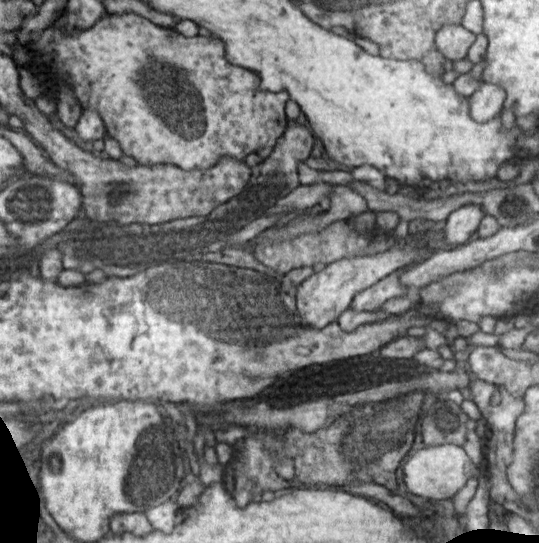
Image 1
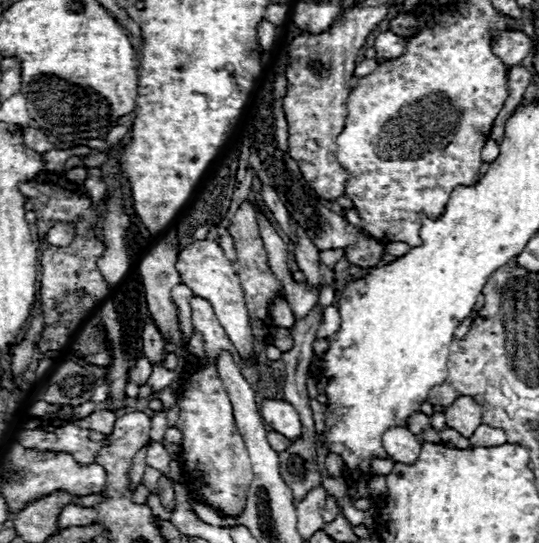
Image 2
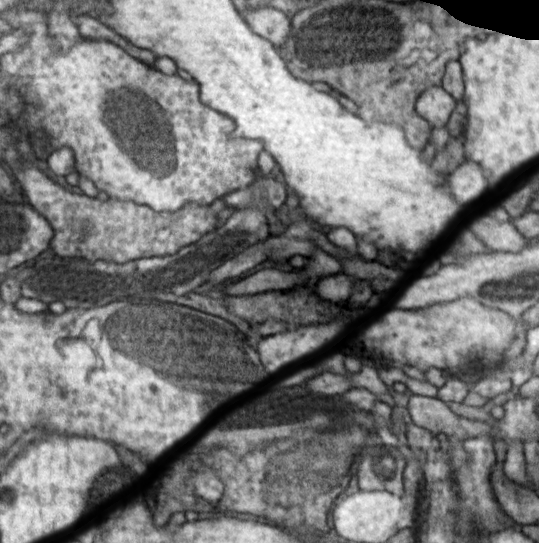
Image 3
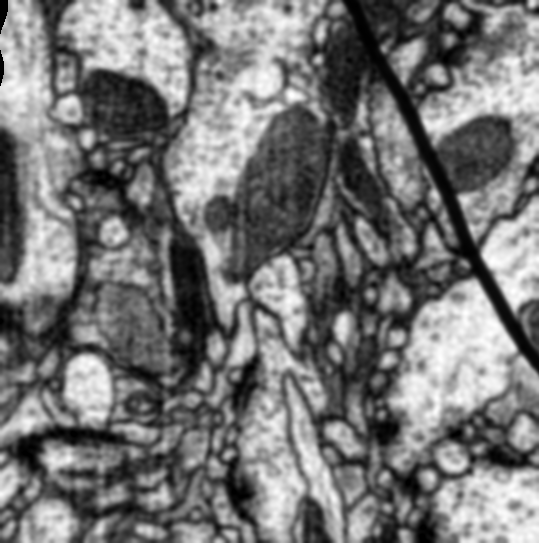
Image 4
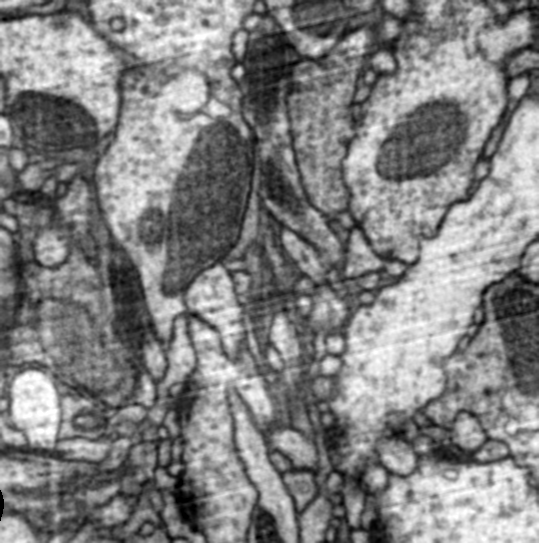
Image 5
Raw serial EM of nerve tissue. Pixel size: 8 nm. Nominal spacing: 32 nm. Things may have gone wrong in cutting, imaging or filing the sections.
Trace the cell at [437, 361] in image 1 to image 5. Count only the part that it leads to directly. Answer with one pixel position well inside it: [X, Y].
[146, 396]

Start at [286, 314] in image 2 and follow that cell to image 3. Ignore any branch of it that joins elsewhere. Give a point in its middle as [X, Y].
[336, 289]

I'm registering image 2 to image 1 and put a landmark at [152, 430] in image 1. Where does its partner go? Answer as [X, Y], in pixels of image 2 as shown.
[103, 105]

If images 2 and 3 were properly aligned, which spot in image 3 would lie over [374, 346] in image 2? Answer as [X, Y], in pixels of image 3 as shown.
[369, 198]

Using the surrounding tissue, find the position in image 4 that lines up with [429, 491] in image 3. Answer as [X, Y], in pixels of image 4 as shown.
[114, 447]

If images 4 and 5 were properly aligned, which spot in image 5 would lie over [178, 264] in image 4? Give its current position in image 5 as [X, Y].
[115, 279]

